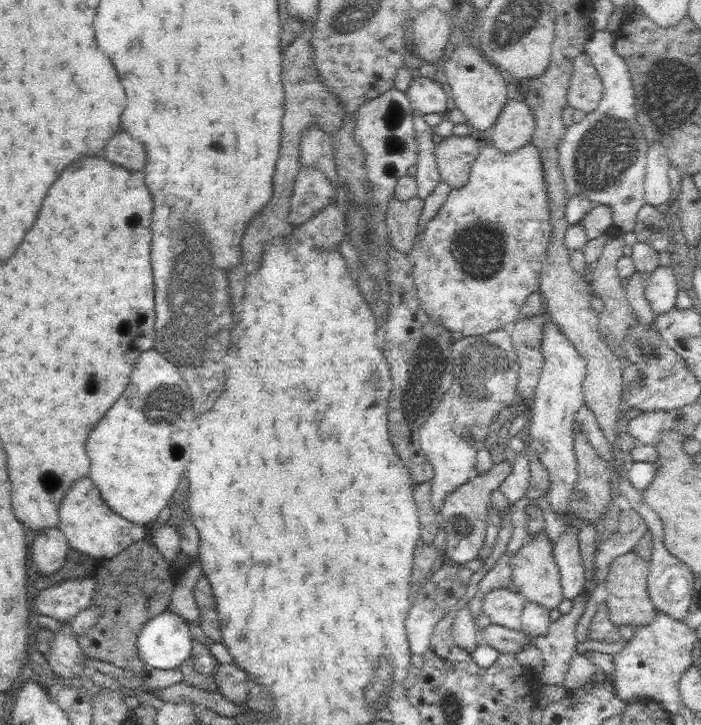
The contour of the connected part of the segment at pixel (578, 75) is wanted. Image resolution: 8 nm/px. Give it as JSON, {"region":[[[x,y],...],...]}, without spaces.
{"region":[[[583,52],[573,60],[573,72],[567,88],[567,106],[589,114],[599,106],[601,98],[603,98],[601,78],[589,56]]]}

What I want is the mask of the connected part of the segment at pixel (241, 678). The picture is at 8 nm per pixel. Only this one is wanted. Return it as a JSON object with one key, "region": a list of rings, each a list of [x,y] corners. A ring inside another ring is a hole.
{"region":[[[217,664],[215,666],[215,692],[221,692],[233,704],[247,702],[247,690],[251,686],[249,676],[241,670],[241,666],[233,664]]]}

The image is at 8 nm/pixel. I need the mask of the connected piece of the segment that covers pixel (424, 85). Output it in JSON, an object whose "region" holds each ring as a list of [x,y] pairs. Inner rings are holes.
{"region":[[[415,74],[413,82],[407,88],[407,98],[409,104],[413,108],[413,112],[417,114],[445,114],[445,106],[447,106],[447,96],[443,92],[443,88],[439,86],[437,80],[429,80],[429,78],[421,78]]]}

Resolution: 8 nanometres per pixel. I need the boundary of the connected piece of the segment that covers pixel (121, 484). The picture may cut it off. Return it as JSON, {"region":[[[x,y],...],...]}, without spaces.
{"region":[[[155,348],[139,354],[137,364],[131,370],[129,384],[125,386],[119,400],[91,430],[85,444],[85,452],[91,462],[89,476],[97,486],[101,498],[115,514],[119,514],[127,522],[141,526],[153,524],[157,520],[157,514],[171,502],[171,494],[179,484],[187,458],[191,458],[191,452],[187,448],[187,430],[193,420],[195,412],[191,390],[183,380],[179,368],[171,364],[167,358],[163,358]]]}

